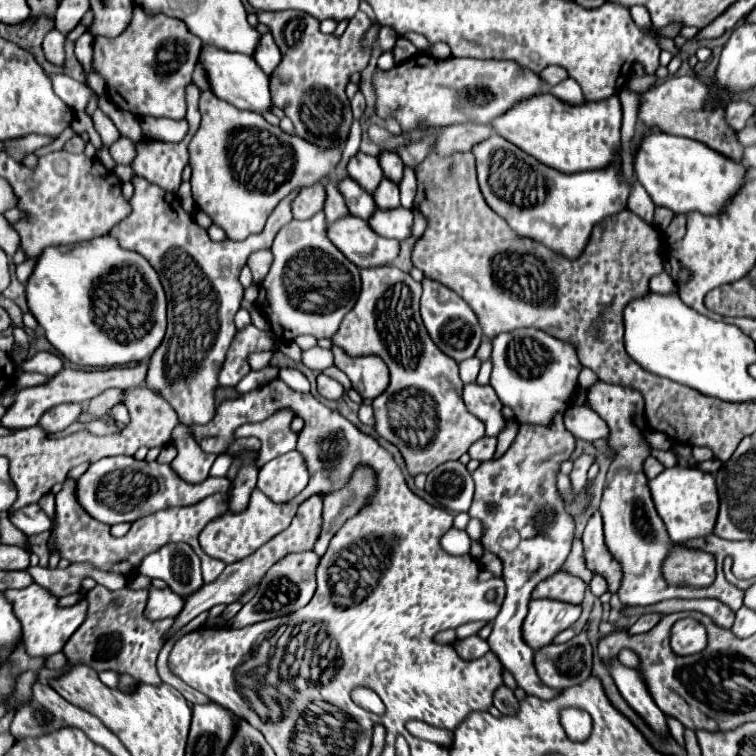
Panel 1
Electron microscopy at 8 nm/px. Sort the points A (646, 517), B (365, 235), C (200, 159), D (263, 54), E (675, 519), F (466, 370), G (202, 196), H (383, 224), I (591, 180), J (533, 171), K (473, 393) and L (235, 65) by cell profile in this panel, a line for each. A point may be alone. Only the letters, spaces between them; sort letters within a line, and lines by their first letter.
A
B
C G
D
E
F
H
I J
K
L

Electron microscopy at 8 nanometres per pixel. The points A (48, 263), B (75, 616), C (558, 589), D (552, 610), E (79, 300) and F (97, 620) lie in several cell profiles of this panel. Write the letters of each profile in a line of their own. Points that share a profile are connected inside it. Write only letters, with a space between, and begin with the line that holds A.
A E
B
C
D
F

